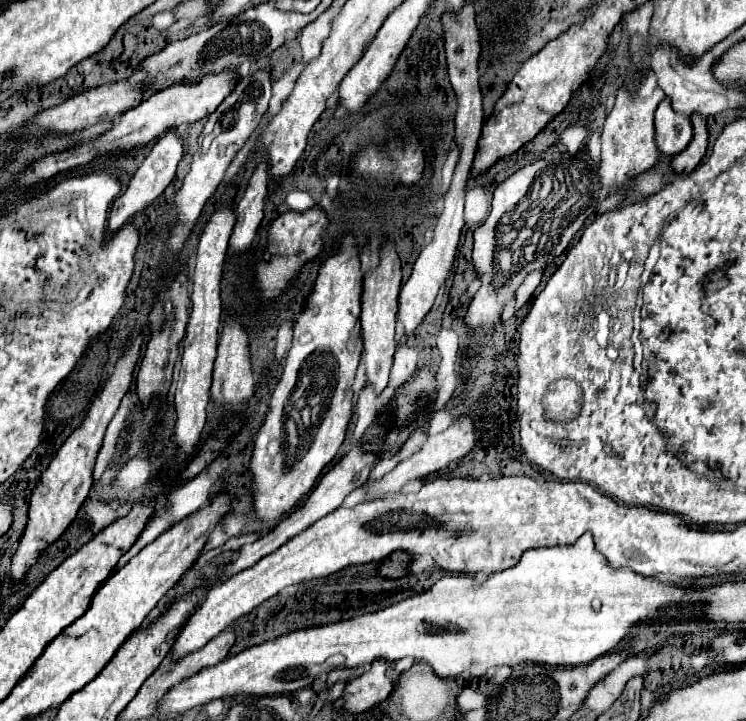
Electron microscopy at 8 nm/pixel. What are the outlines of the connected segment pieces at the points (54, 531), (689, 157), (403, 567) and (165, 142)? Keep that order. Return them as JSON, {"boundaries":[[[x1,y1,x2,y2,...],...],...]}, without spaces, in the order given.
{"boundaries":[[[135,337,129,341,129,349,125,351,125,355,117,361,115,371,111,373,109,381,105,383,105,387,101,389,101,393,97,395,97,399,93,401,85,421,81,423,81,427,77,427,71,437,61,445,61,449,57,451,55,459,51,461,51,465,47,467,47,471,41,475,37,487,33,489,31,495,31,507,29,507,29,523,25,527,25,533,19,541,17,553,13,555,13,565,11,565,11,577,15,581,23,579,25,573,35,565,39,553,51,545,53,541,59,539,59,535,71,525,71,521,75,519,79,507,83,505,91,483,93,483,93,467,95,467,95,457,101,449,101,441,105,435,105,429,109,425,109,421,113,419,123,395,129,391,131,385,131,375,133,375,133,367,137,363,139,357,139,347,141,347,141,339]],[[693,113,691,115,691,125,693,125,693,139,691,139,691,143,681,153,677,153,673,157,673,169,677,173,693,171,701,163,701,159,703,159,703,155,707,151,709,131,707,131,707,123,705,123,703,115]],[[395,551,381,563,379,575,385,579,399,579,407,575,407,563,409,563,409,555,405,551]],[[167,131,155,145,153,149,149,151,149,155,145,157,145,161,141,163,141,167,135,171,135,175,131,177,129,181,129,187,125,189,125,193,121,193,115,201,113,201,113,207,111,207,111,213,109,213,109,225,107,225,107,231,109,233,115,233,119,231,123,225,127,225,137,213,145,211,163,191,165,187,173,181,175,177,175,169,177,169,177,163,181,161,183,157,183,141,173,133,173,131]]]}

